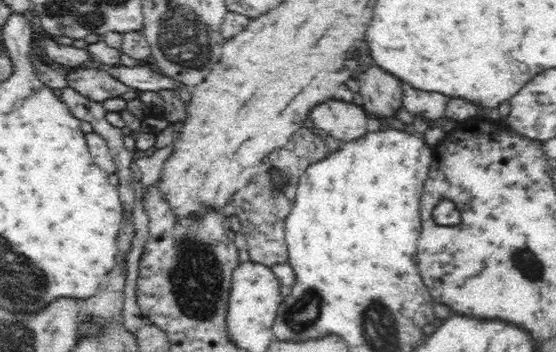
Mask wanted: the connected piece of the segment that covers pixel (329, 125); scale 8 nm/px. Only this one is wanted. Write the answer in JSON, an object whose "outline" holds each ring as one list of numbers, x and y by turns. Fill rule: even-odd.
{"outline":[[329,100,316,105,310,113,314,128,332,135,334,139,356,141,368,133,368,117,362,107,352,102]]}

